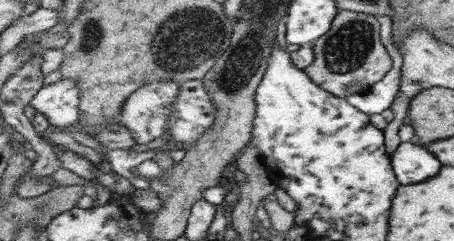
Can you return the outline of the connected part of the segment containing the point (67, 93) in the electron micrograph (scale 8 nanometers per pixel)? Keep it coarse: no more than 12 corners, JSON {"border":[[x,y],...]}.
{"border":[[75,79],[40,89],[31,104],[52,129],[68,131],[81,119]]}

